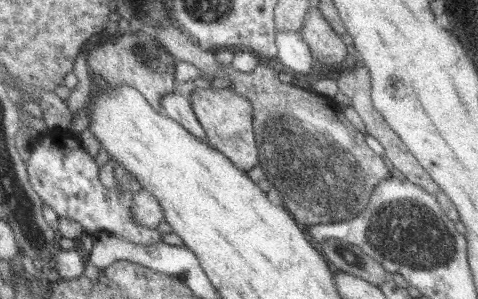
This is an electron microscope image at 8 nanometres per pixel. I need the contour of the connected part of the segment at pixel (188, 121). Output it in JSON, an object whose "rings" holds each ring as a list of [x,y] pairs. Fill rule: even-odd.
{"rings":[[[178,92],[172,94],[164,94],[162,96],[163,113],[181,124],[190,134],[194,134],[196,138],[207,142],[206,131],[202,128],[200,121],[196,118],[193,108],[188,97],[184,97]]]}

